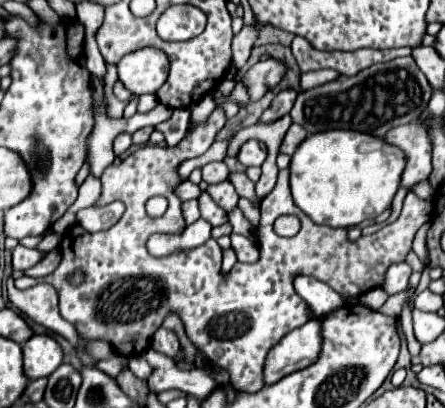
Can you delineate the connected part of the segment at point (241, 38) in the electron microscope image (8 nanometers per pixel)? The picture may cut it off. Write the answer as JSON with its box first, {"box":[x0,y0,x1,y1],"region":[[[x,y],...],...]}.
{"box":[232,26,258,68],"region":[[[244,26],[242,32],[238,36],[234,36],[234,40],[232,40],[232,52],[234,52],[236,68],[242,68],[246,64],[256,36],[258,36],[258,30],[252,28],[252,26]]]}

